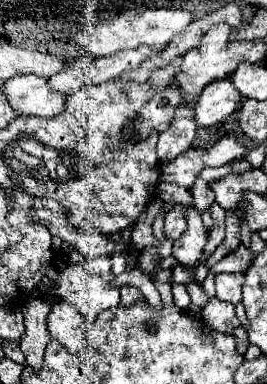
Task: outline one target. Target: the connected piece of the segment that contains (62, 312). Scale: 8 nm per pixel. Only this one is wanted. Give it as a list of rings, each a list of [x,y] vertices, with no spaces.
[[[54,302],[46,318],[46,326],[48,326],[50,336],[58,340],[64,348],[68,348],[68,352],[72,354],[82,352],[88,346],[86,334],[92,328],[92,324],[86,322],[80,316],[80,312],[72,308],[72,304]]]

